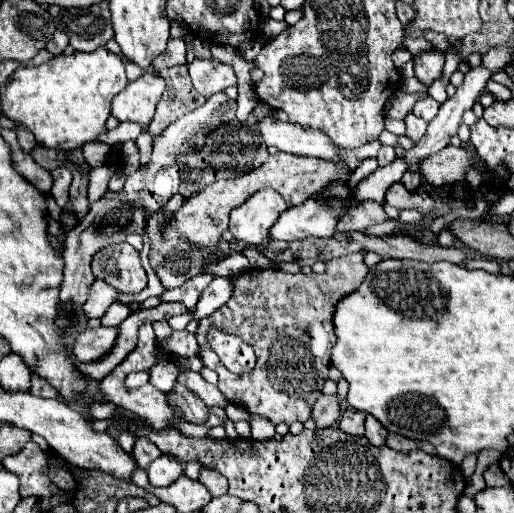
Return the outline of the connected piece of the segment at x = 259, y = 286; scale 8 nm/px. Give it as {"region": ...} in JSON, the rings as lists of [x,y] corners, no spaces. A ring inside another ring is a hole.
{"region":[[[357,252],[355,256],[345,256],[339,260],[329,260],[327,270],[323,274],[315,274],[315,272],[289,274],[289,272],[271,270],[271,268],[265,268],[265,270],[249,268],[247,272],[239,274],[235,278],[235,294],[231,296],[231,300],[223,308],[219,308],[215,314],[203,318],[199,322],[199,330],[197,330],[197,340],[201,346],[199,358],[203,360],[203,344],[207,344],[207,368],[211,368],[219,374],[219,390],[225,394],[225,398],[231,404],[243,406],[251,414],[265,416],[275,424],[279,424],[279,422],[293,424],[297,420],[307,422],[311,418],[315,400],[321,396],[323,382],[327,380],[327,372],[329,372],[329,364],[331,364],[331,350],[337,342],[335,324],[333,324],[335,306],[339,300],[343,300],[345,296],[355,292],[359,288],[359,284],[363,284],[365,276],[367,276],[367,268],[363,264],[363,252]],[[209,328],[219,328],[225,334],[235,334],[241,340],[245,340],[247,344],[251,344],[257,354],[255,368],[243,376],[237,376],[237,374],[231,374],[229,370],[225,370],[219,356],[209,348],[209,342],[207,342]]]}

